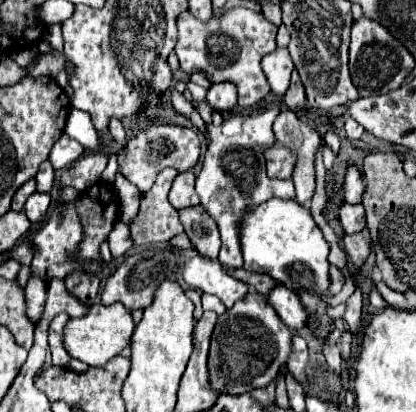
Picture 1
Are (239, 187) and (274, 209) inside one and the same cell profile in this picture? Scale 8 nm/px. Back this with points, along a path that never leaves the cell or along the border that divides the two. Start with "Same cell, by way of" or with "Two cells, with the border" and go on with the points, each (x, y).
Two cells, with the border (238, 233), (241, 216), (250, 207), (254, 208), (256, 205), (268, 202), (273, 198), (282, 198), (283, 200), (296, 199)

